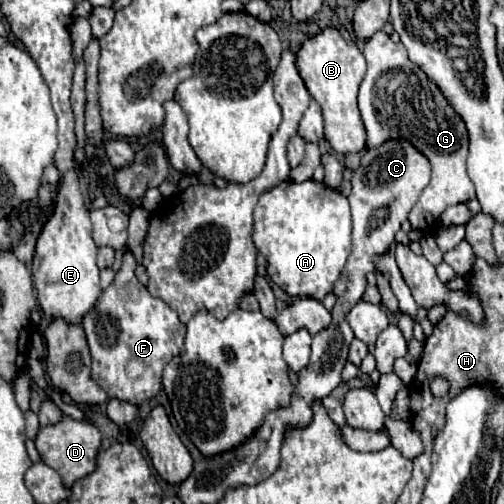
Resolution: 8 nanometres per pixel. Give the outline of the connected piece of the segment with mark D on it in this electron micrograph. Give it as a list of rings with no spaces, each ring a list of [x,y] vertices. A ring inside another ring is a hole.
[[[64,415],[56,425],[40,427],[34,441],[42,461],[62,475],[66,487],[72,487],[78,479],[90,475],[96,469],[96,453],[100,447],[100,439],[102,439],[100,431],[90,421],[76,421]]]

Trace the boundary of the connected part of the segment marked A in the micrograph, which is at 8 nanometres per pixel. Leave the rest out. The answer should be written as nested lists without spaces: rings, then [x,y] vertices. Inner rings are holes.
[[[290,179],[282,181],[270,191],[264,191],[254,207],[254,245],[258,247],[258,253],[264,255],[268,261],[270,279],[292,297],[310,295],[322,301],[324,295],[332,293],[332,287],[350,255],[350,235],[352,219],[348,199],[340,191],[326,187],[322,181],[316,179],[308,179],[302,183]]]

